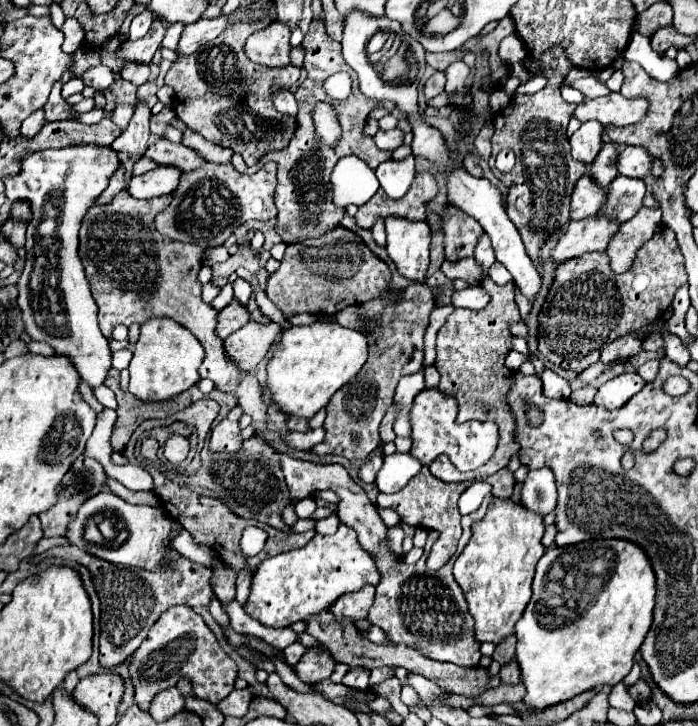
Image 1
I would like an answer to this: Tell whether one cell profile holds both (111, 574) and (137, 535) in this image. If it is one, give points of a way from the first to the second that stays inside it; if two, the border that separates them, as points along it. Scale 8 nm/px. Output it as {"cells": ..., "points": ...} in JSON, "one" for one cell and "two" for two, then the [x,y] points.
{"cells":"two","points":[[71,544],[98,559],[104,559],[104,561],[114,565],[133,566],[133,568],[147,570],[159,570],[162,566],[166,547],[169,544]]}

